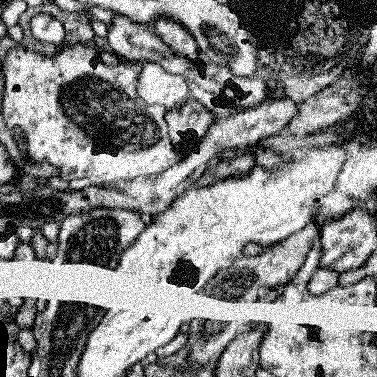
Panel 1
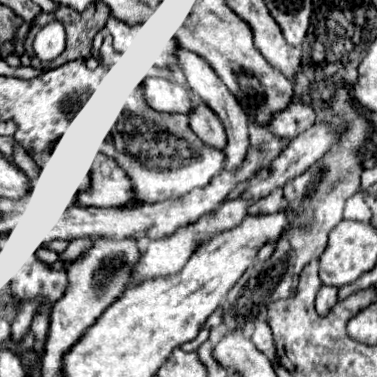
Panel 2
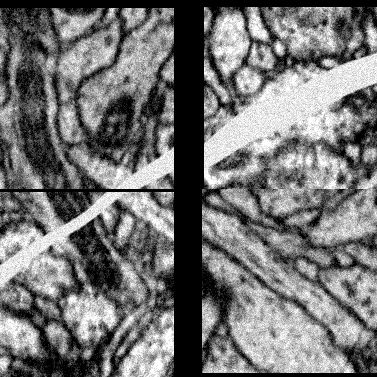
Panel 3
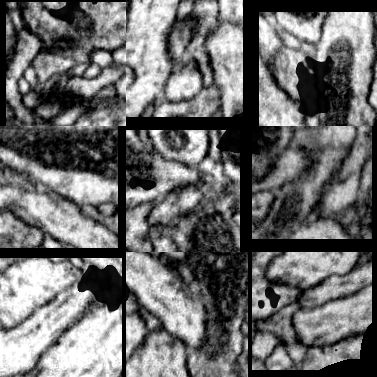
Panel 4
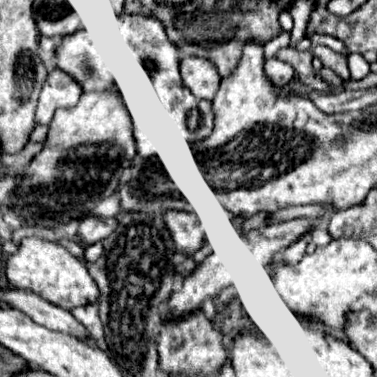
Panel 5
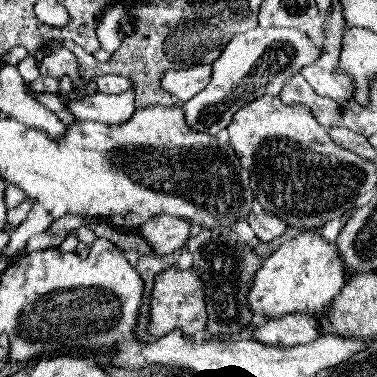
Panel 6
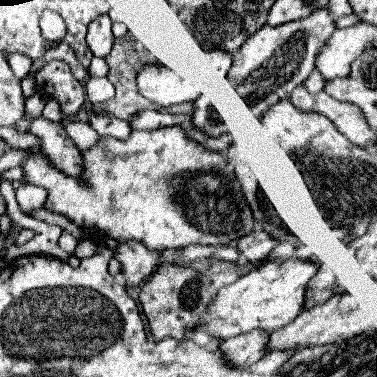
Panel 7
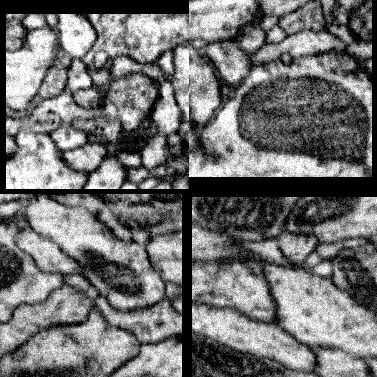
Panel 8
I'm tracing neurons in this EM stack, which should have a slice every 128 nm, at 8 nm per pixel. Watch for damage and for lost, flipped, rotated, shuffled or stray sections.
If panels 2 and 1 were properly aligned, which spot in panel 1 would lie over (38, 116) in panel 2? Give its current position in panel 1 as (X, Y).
(50, 109)

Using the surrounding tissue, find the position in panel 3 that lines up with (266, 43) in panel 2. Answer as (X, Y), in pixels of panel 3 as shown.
(109, 48)

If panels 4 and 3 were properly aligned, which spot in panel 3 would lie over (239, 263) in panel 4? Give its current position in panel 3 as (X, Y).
(123, 272)

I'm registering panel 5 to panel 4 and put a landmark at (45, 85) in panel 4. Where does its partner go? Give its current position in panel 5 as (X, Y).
(349, 69)

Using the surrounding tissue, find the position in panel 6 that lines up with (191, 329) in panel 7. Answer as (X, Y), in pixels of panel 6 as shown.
(199, 316)

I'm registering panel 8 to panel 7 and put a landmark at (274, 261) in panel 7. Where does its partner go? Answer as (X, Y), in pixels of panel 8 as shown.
(283, 258)

